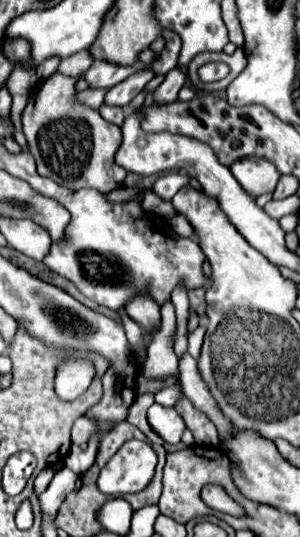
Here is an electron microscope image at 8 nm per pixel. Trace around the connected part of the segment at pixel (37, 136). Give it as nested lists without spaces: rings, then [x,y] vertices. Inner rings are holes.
[[[52,73],[46,81],[42,81],[30,93],[26,109],[22,111],[22,131],[28,139],[28,149],[36,159],[40,175],[54,179],[60,185],[64,181],[64,187],[90,187],[100,193],[108,193],[122,187],[126,177],[126,171],[114,161],[114,153],[122,143],[120,127],[102,119],[98,109],[92,109],[76,99],[78,79],[82,79],[82,75],[68,77]],[[106,163],[112,169],[110,173],[106,171]]]

